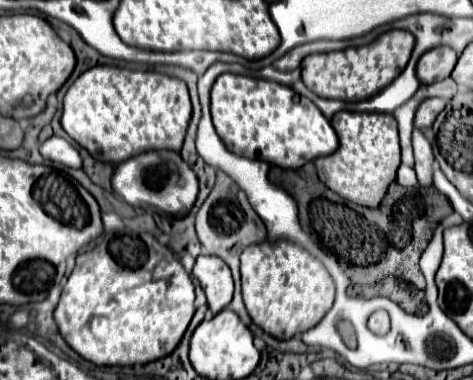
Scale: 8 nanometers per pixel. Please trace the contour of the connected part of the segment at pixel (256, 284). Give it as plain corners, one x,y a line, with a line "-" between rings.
265,240
241,252
243,300
249,316
267,334
289,340
317,324
333,306
335,284
321,260
289,240

